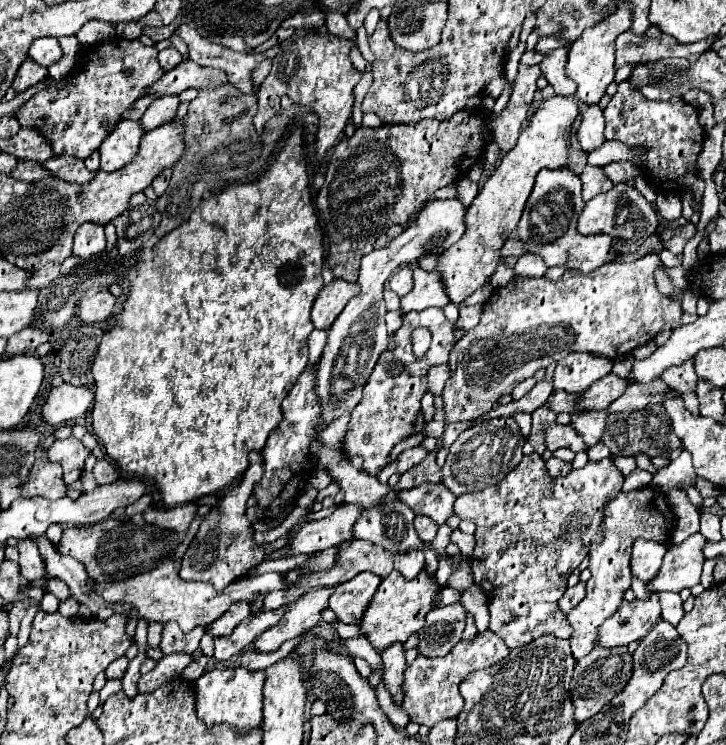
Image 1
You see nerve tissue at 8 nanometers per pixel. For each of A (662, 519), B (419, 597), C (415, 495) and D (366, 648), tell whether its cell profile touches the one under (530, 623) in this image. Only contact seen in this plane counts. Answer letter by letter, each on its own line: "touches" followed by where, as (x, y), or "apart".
A: touches (601, 523)
B: apart
C: touches (453, 505)
D: apart

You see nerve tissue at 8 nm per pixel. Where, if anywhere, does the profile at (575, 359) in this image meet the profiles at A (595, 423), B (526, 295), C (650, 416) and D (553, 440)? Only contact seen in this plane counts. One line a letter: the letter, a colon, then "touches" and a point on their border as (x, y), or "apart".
A: apart
B: touches (587, 352)
C: apart
D: apart

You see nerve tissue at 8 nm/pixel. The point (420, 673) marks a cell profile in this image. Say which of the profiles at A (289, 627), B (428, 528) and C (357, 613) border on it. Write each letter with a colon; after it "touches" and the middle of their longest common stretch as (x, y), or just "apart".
A: apart
B: apart
C: apart

